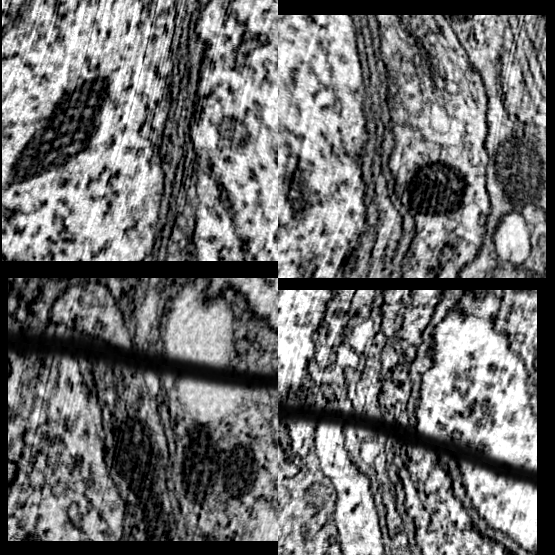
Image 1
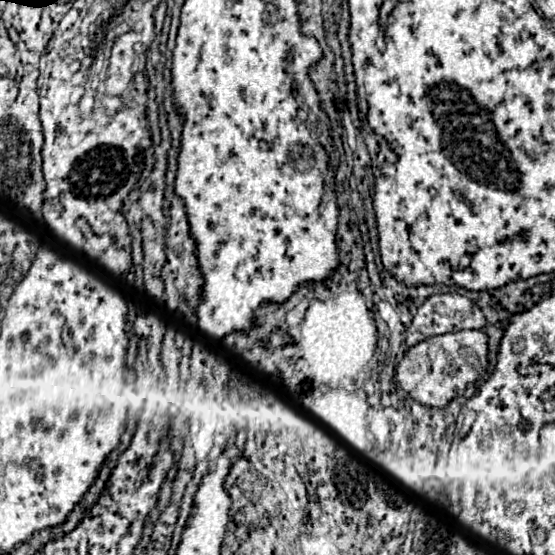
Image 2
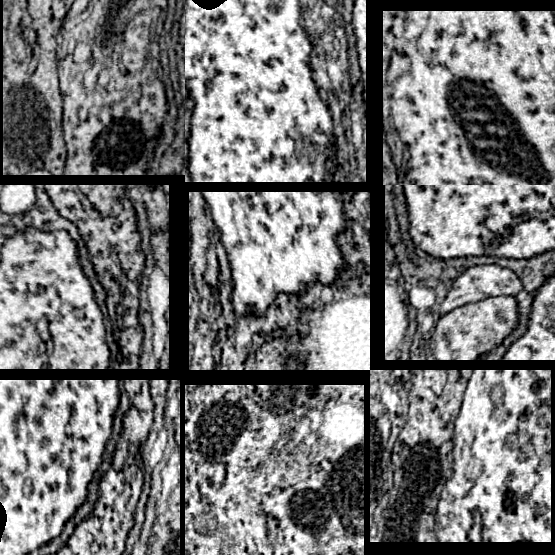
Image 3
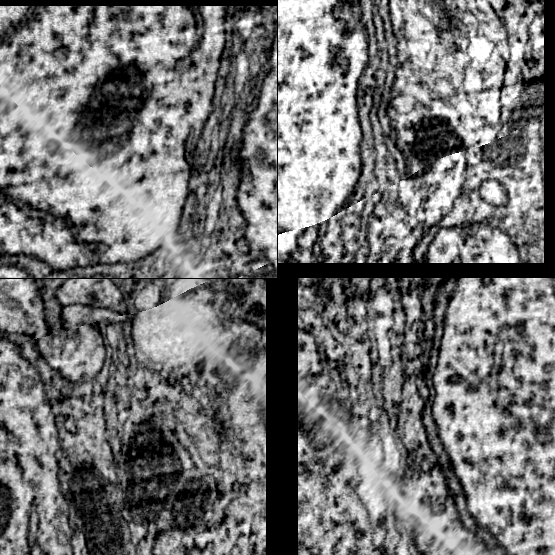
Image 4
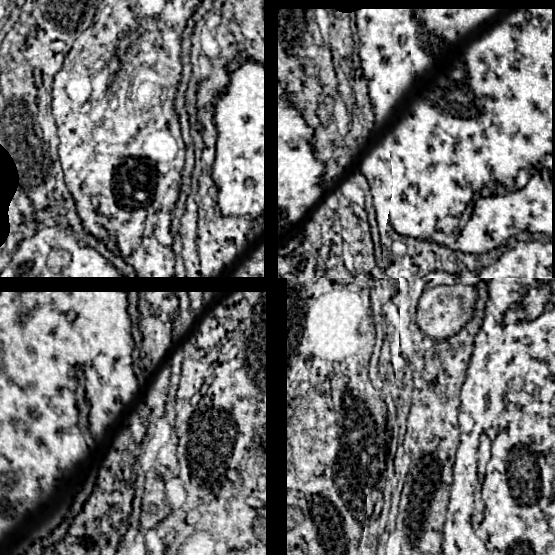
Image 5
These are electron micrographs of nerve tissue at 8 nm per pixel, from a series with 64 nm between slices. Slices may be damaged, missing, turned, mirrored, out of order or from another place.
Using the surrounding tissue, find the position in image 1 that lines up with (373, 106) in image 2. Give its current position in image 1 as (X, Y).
(162, 81)

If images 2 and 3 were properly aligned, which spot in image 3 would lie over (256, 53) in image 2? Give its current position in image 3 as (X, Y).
(261, 40)

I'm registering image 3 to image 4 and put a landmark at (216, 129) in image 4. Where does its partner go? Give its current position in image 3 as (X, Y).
(352, 123)

